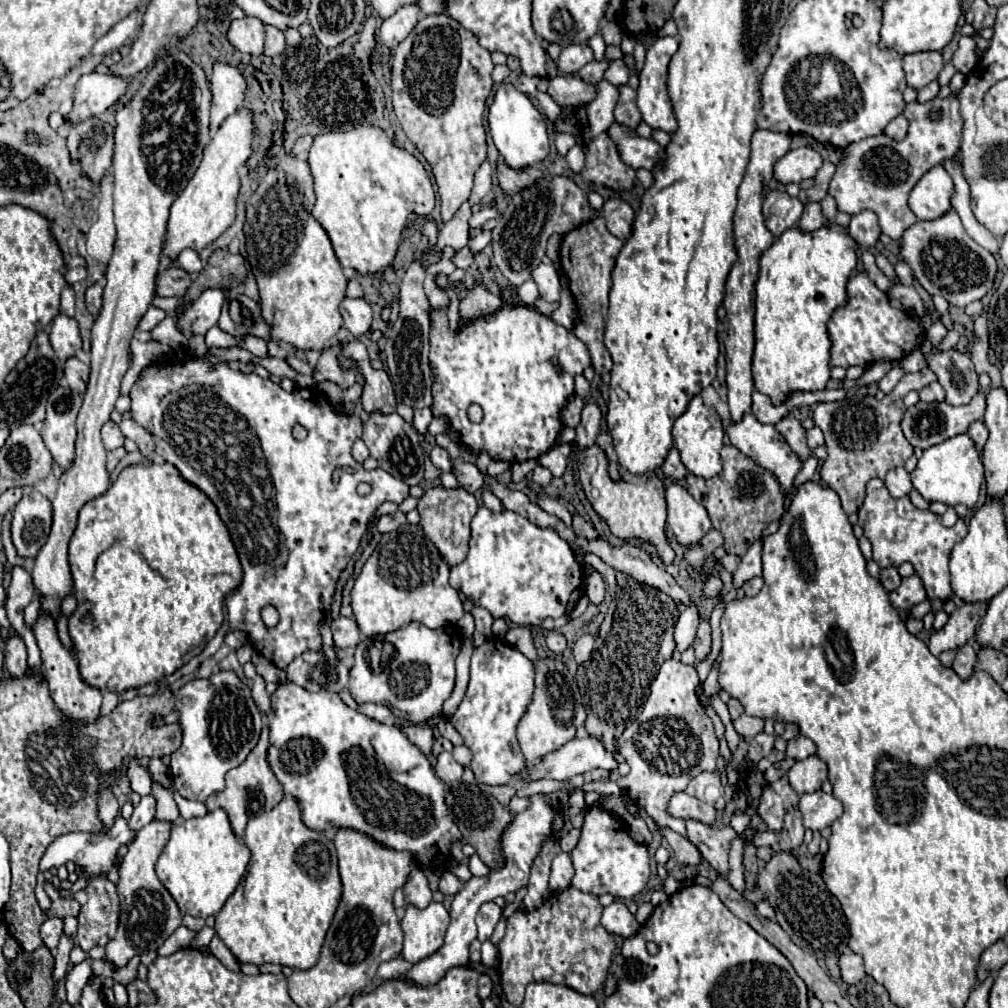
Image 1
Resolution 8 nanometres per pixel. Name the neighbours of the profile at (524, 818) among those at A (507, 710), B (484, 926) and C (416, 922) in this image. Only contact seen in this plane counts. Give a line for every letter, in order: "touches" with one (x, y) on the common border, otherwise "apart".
A: apart
B: touches (476, 915)
C: touches (444, 938)

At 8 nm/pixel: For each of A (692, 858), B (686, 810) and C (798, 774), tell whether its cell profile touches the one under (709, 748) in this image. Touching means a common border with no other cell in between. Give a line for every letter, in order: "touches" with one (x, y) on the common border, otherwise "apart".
A: touches (671, 830)
B: touches (669, 802)
C: apart

